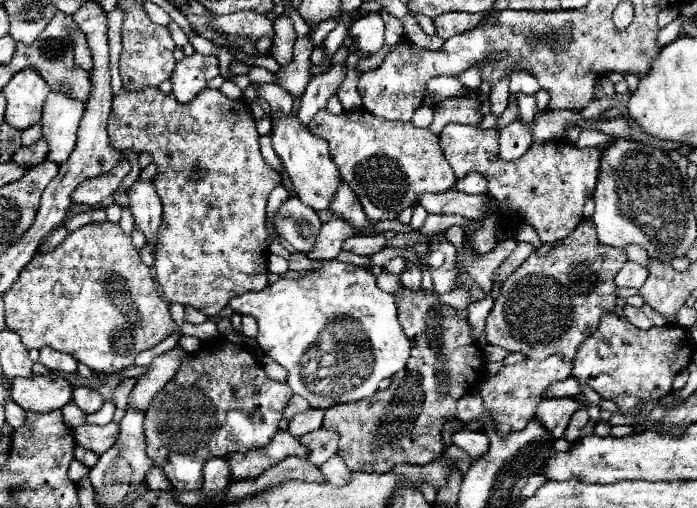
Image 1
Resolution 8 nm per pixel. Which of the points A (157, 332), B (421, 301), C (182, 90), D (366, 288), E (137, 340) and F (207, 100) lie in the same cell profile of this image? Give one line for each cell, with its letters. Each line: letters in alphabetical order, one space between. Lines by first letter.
A E
B
C
D
F

